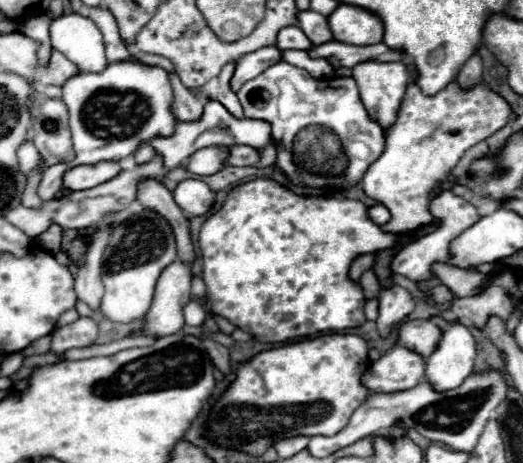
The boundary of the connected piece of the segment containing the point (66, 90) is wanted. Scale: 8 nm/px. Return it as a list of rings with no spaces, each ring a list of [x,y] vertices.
[[[139,61],[107,63],[99,73],[77,71],[63,85],[63,101],[69,109],[69,127],[73,133],[73,147],[77,157],[71,163],[57,163],[43,173],[37,195],[49,201],[61,187],[61,177],[67,167],[99,161],[121,161],[133,155],[143,143],[155,137],[171,137],[175,133],[177,119],[173,115],[173,91],[169,75],[157,65],[145,65]]]

